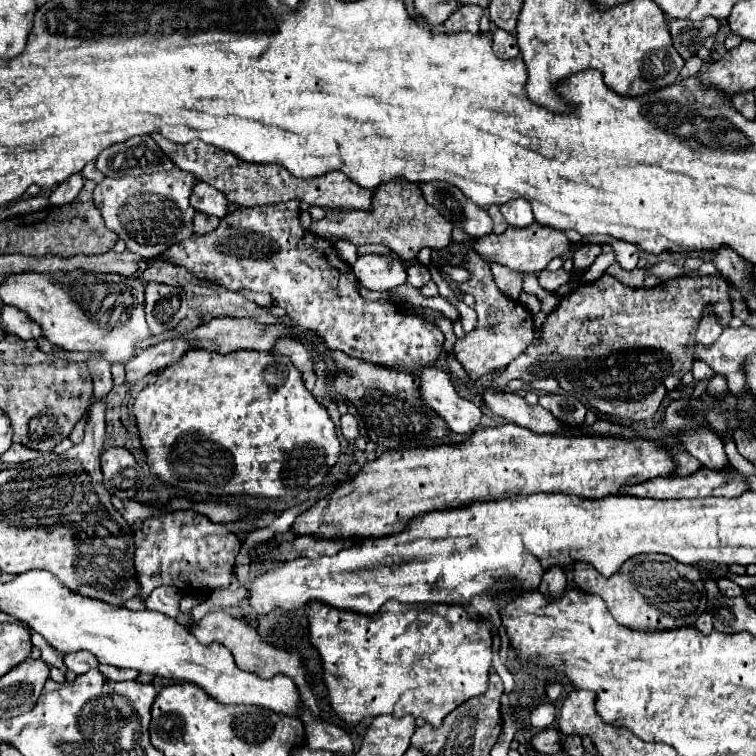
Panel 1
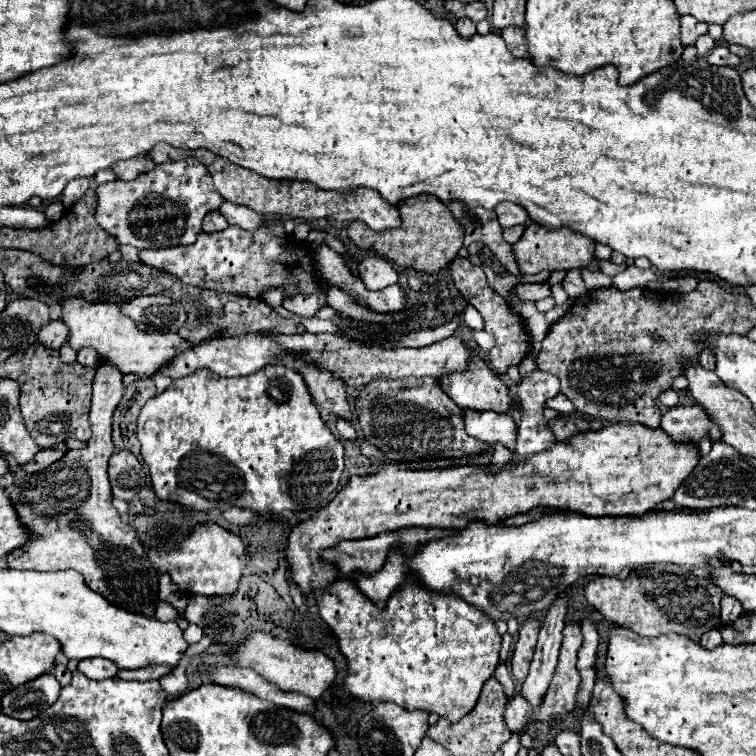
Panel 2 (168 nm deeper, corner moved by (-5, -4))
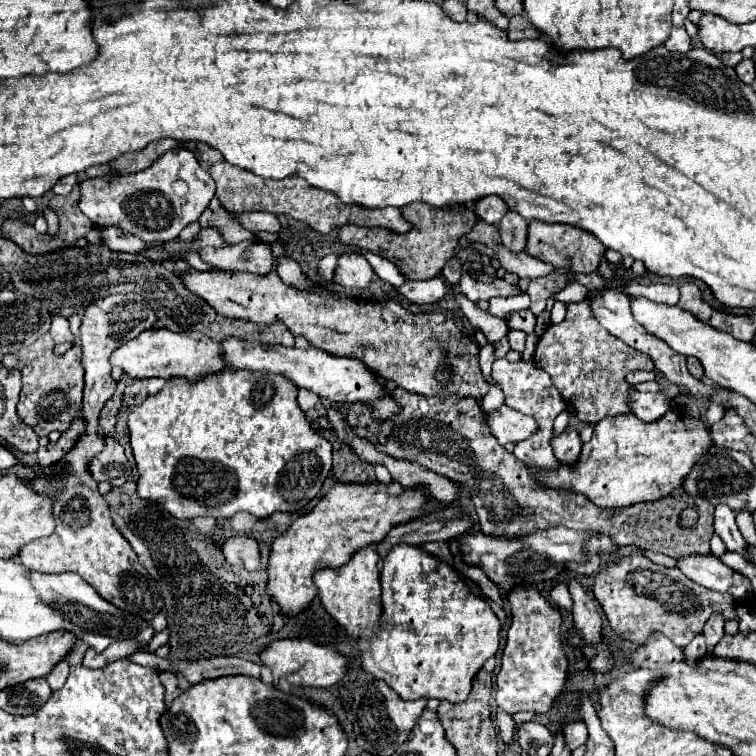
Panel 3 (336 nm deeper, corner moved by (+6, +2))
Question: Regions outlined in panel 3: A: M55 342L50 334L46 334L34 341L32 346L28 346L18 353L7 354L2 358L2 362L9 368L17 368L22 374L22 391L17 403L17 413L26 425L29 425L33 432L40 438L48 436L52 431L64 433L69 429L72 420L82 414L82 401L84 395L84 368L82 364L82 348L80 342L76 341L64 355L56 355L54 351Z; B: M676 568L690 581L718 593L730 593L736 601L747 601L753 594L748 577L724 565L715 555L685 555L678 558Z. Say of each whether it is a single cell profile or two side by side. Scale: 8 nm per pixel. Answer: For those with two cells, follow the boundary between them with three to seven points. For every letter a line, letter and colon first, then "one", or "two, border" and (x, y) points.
A: one
B: one

